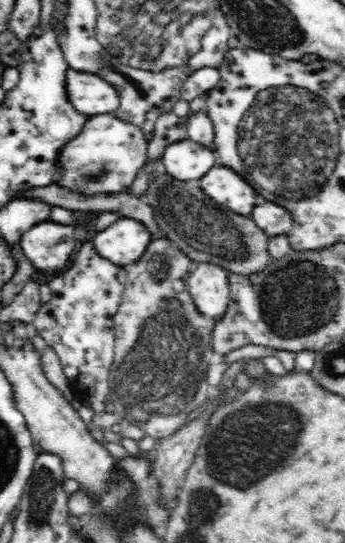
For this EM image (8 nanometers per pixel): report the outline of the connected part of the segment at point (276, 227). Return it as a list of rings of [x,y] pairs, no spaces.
[[[260,200],[251,210],[250,217],[269,237],[286,235],[293,225],[290,211],[276,203]]]

